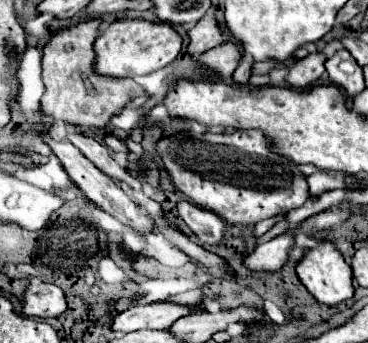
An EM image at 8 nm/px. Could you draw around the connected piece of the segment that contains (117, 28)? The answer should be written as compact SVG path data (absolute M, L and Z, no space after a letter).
M126 19L112 23L94 43L94 71L108 77L138 77L150 75L156 69L170 65L182 49L182 37L168 23L150 23L142 19Z

